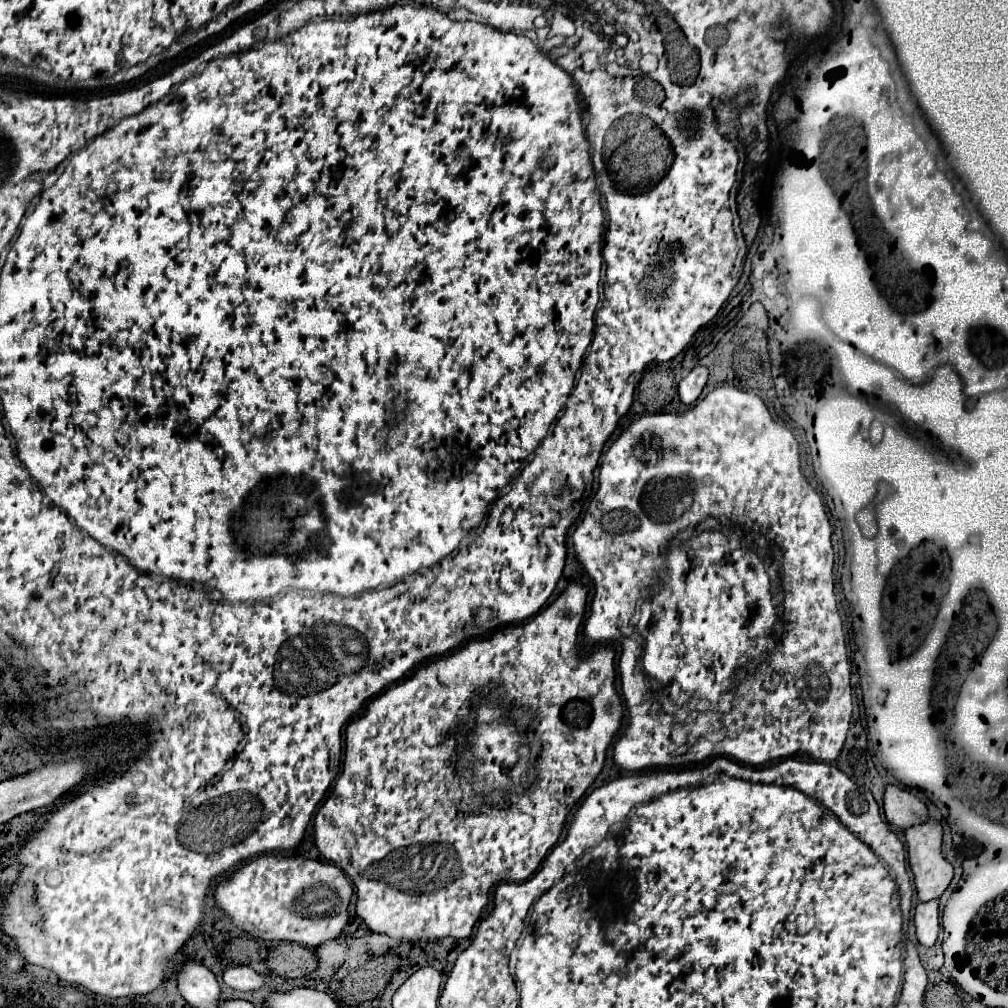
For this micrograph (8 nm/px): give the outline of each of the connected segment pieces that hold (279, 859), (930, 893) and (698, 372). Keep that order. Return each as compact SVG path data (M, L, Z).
M283 853L259 855L237 867L227 879L219 881L213 887L213 897L217 907L225 911L225 915L233 921L235 927L247 931L251 937L257 939L291 941L305 947L317 947L327 939L335 939L341 935L347 923L347 905L351 895L353 887L337 865L321 863L301 855L283 855Z
M929 819L905 831L909 863L921 901L937 899L953 879L953 867L941 855L941 825Z
M695 367L685 379L679 383L679 397L685 405L691 405L701 395L703 387L707 383L707 367Z

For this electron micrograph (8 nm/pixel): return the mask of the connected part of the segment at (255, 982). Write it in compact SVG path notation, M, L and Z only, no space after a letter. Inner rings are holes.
M239 965L239 967L227 967L223 971L223 983L237 991L253 991L265 983L265 977L255 973L251 967Z

